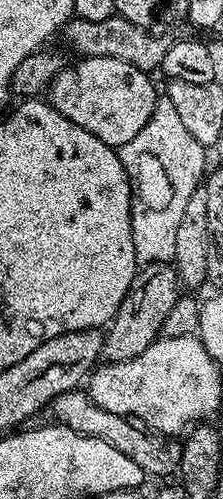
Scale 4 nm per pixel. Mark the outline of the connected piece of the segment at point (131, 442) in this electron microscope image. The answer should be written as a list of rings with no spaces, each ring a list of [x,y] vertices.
[[[77,389],[67,391],[50,405],[50,412],[57,424],[68,427],[74,433],[85,435],[98,441],[106,441],[106,445],[114,445],[118,453],[126,453],[134,465],[142,468],[145,476],[176,475],[180,466],[180,443],[172,437],[161,437],[151,430],[145,429],[139,422],[133,421],[129,416],[110,413],[110,409],[102,409],[91,397],[87,390]]]

